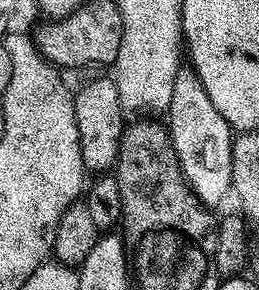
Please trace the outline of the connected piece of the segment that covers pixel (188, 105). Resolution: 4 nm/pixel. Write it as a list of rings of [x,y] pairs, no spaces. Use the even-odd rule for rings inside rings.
[[[182,68],[175,76],[175,88],[171,92],[171,104],[167,111],[169,139],[181,165],[181,174],[193,195],[206,208],[214,208],[233,188],[233,139],[235,131],[211,104],[211,96],[203,88],[199,76],[191,68]]]

